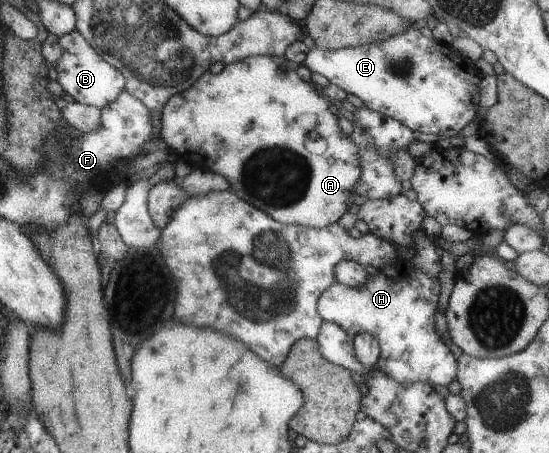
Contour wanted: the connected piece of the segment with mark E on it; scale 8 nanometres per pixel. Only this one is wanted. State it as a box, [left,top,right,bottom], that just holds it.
[302,27,483,137]

